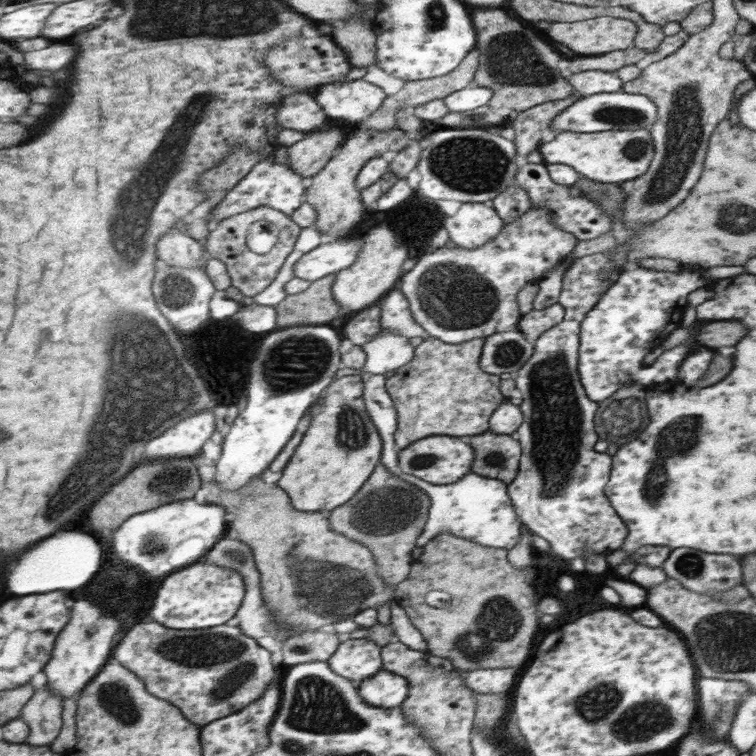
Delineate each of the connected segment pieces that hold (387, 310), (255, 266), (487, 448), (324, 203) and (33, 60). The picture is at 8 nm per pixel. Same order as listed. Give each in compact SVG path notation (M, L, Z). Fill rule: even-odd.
M389 292L385 300L381 300L381 312L379 312L379 326L410 337L426 336L424 329L413 320L409 310L407 299L402 292Z
M259 206L259 208L247 210L247 212L233 214L233 216L225 218L225 220L219 220L218 223L210 227L209 234L206 236L205 242L202 243L203 251L207 254L208 258L217 258L219 262L223 262L232 286L237 288L246 298L250 298L259 294L261 290L265 290L271 284L285 257L291 252L300 229L283 212L273 210L269 206ZM257 220L271 222L279 229L277 242L263 255L252 253L249 251L249 248L244 247L244 243L247 241L247 228L253 222L257 222Z
M483 432L470 436L475 458L472 460L471 472L485 478L504 481L506 485L519 474L519 460L522 450L520 441L509 435Z
M358 125L355 130L350 130L348 139L341 144L340 151L337 151L337 155L333 156L325 165L325 172L316 172L315 175L310 177L311 182L304 190L303 202L309 203L309 205L315 209L315 222L313 226L319 229L323 235L331 237L331 240L347 237L347 234L353 230L351 226L355 226L355 224L359 222L359 218L361 218L361 202L359 202L359 194L357 194L357 190L355 190L356 184L353 184L353 180L356 180L359 170L364 167L370 159L394 155L408 145L409 141L407 136L398 128L380 132L379 130L364 129L361 125Z
M55 44L55 46L43 48L43 50L27 52L27 68L55 72L55 70L71 64L75 54L77 54L75 46L69 46L69 44Z

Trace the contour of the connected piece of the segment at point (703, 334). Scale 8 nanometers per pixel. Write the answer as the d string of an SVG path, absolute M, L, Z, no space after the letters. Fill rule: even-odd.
M727 320L727 322L709 321L709 324L695 330L695 334L697 336L693 336L693 338L697 340L697 344L717 348L717 346L733 346L747 334L747 328L733 320Z

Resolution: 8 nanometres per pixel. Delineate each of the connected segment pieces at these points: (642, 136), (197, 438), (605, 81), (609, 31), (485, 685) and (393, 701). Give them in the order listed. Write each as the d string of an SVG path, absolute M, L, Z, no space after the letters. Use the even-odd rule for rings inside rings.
M647 129L637 131L606 131L597 132L597 134L559 132L557 136L547 136L547 138L553 138L553 140L541 144L541 146L539 146L539 154L541 154L541 158L543 158L545 164L565 164L565 166L569 166L572 170L584 176L584 178L591 178L591 180L597 180L597 182L600 183L620 184L626 180L636 179L651 167L654 149L652 148L652 140L648 132L649 130Z
M211 408L195 412L189 419L178 421L165 434L151 438L146 444L143 458L161 460L161 458L195 457L201 446L213 432L213 414Z
M587 70L587 72L569 76L569 84L573 84L573 92L577 96L589 96L599 92L619 92L622 83L613 72Z
M603 16L575 24L551 24L545 34L577 54L593 56L627 48L636 34L636 26L631 24L621 18Z
M519 668L481 669L463 672L464 684L479 694L499 694L511 691L511 680Z
M383 670L356 685L361 699L377 707L396 707L408 696L408 682L405 678Z

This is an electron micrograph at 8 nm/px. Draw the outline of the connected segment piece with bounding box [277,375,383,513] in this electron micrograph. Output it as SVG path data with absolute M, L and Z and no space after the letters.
M346 375L333 380L322 399L321 408L311 411L311 422L277 482L285 488L290 505L301 512L329 513L343 506L367 480L383 446L364 407L362 376Z

